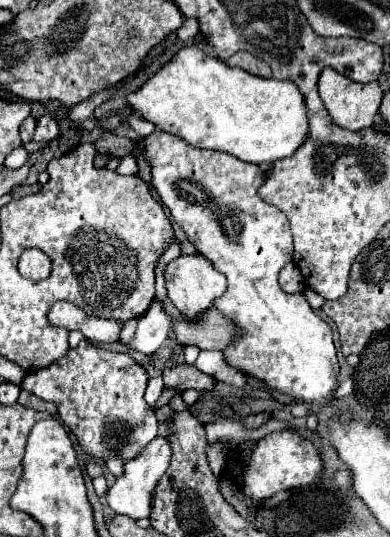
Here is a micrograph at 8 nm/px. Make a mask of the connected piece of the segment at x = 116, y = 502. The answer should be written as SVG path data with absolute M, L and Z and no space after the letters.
M158 436L136 458L128 460L128 464L124 466L124 474L120 478L116 478L112 486L108 486L108 492L106 492L108 506L114 512L126 514L134 520L148 518L148 514L150 514L150 488L154 488L154 484L158 484L158 480L162 478L162 472L166 472L168 462L170 462L170 444L166 444L166 436Z

